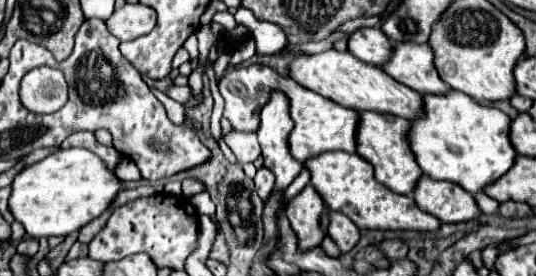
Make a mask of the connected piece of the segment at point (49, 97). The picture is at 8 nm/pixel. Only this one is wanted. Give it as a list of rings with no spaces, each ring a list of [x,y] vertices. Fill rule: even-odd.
[[[36,67],[20,81],[20,103],[32,113],[54,113],[64,107],[68,89],[64,75],[58,69]]]

